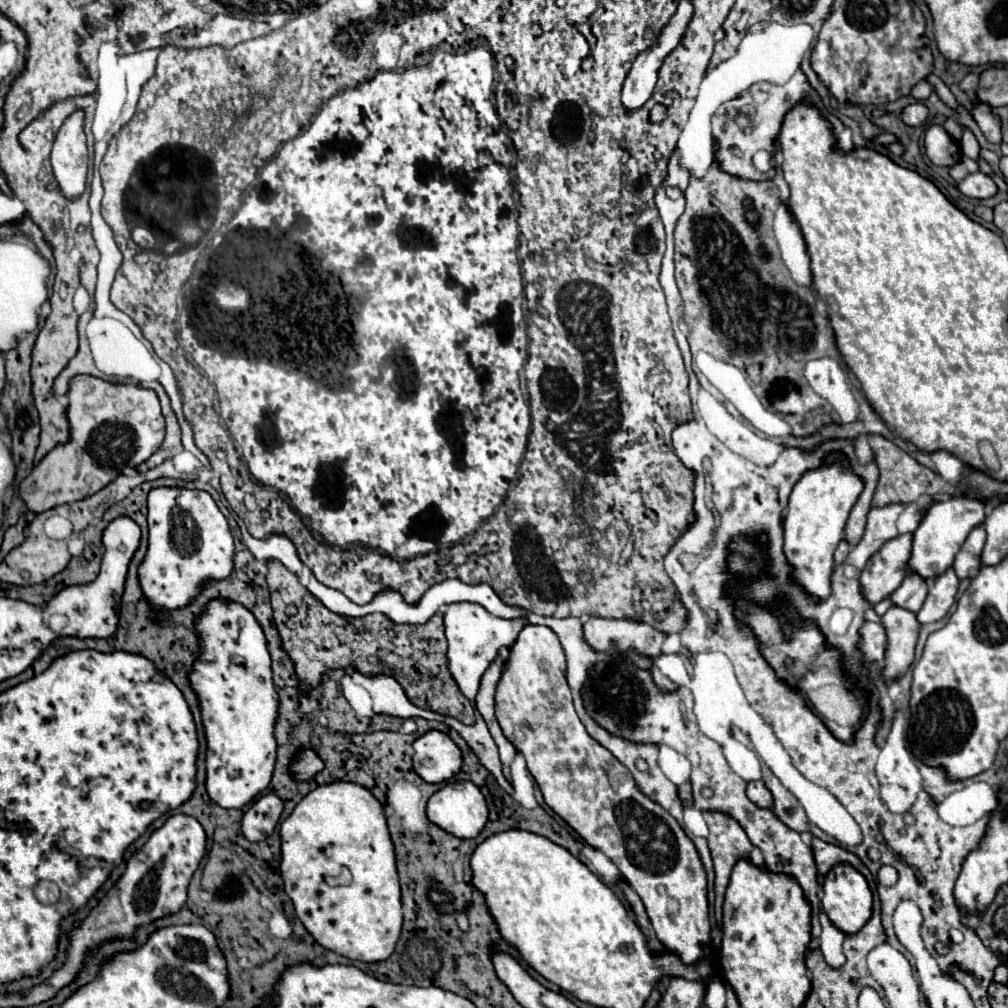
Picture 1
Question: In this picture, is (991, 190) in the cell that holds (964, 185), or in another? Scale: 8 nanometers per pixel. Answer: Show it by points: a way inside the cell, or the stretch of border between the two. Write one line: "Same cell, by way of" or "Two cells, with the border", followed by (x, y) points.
Same cell, by way of (971, 179)

